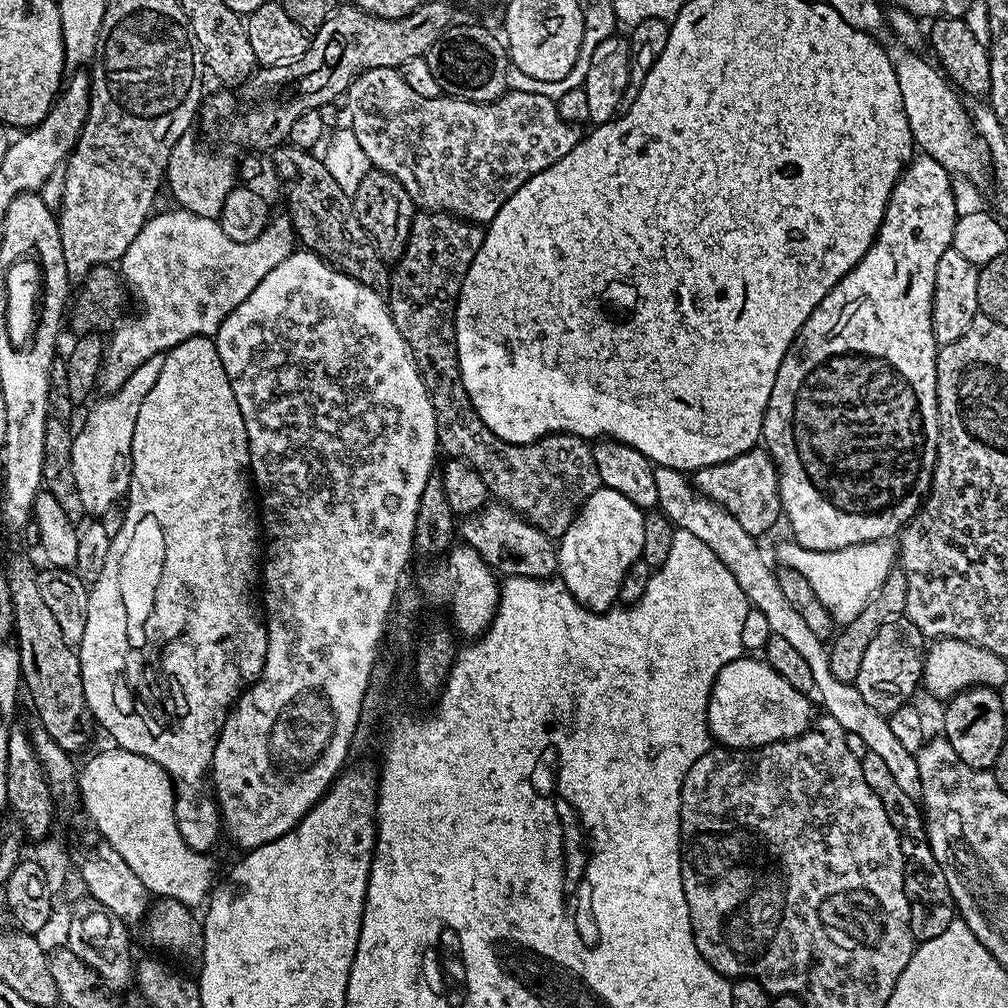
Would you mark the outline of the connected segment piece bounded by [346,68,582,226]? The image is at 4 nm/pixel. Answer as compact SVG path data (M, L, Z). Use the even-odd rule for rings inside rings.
M395 68L366 70L353 80L346 93L352 133L366 150L375 171L393 176L410 194L413 205L425 212L450 212L461 220L487 225L502 210L506 198L514 194L534 174L546 172L558 158L566 158L582 138L579 127L570 125L558 114L555 100L543 92L509 90L489 104L455 100L453 96L416 96Z

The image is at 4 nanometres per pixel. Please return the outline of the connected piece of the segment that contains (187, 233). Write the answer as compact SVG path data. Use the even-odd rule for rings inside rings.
M157 211L149 216L142 230L138 230L138 238L130 242L126 254L122 254L118 261L119 274L127 291L133 297L136 295L136 300L140 303L140 313L137 316L125 315L107 341L102 365L102 384L108 390L121 388L128 375L138 366L168 353L180 342L195 336L215 337L224 319L234 310L238 310L238 306L242 306L246 298L250 298L254 286L258 286L258 282L262 282L262 278L266 278L266 274L270 274L270 270L278 266L278 262L286 262L286 258L294 251L292 222L287 215L273 215L262 234L254 238L254 242L234 242L226 238L224 232L214 230L212 220L195 216L192 212L175 211Z

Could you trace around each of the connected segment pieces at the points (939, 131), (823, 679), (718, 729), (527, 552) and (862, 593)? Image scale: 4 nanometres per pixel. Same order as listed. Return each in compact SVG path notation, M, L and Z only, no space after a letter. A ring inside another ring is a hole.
M895 38L889 41L886 51L898 80L902 110L906 114L906 122L910 124L913 145L923 155L934 158L934 162L938 162L950 174L976 178L983 168L985 171L986 152L970 123L969 113L966 108L964 112L960 105L961 97L934 64L927 64L919 56L919 51L908 48Z
M657 465L653 472L659 511L671 521L673 527L701 539L714 554L718 555L719 561L734 575L734 580L744 597L748 599L749 605L761 611L763 617L767 619L771 635L786 638L786 642L791 642L794 650L798 650L800 657L810 665L810 674L814 674L814 692L815 695L820 695L820 700L824 703L823 711L827 716L835 718L838 726L842 726L845 732L858 734L867 751L880 755L882 762L886 762L894 782L898 782L898 786L902 786L906 794L913 798L919 797L920 779L915 755L907 752L899 744L898 738L894 738L894 733L888 725L888 717L874 710L872 706L866 706L862 694L858 694L855 683L838 682L838 678L834 678L830 671L829 645L806 626L806 622L799 617L794 611L794 606L790 606L789 600L782 594L782 589L778 587L776 568L768 565L768 560L760 549L761 541L746 534L742 524L732 514L727 513L714 501L699 495L685 473L660 465Z
M741 655L740 659L732 660L726 666L722 666L722 670L718 670L718 678L714 678L714 686L712 687L712 693L710 694L710 702L708 703L708 730L712 734L712 739L717 745L725 748L761 748L767 744L773 744L774 742L782 742L783 740L792 740L796 736L800 736L807 728L812 727L812 721L814 719L814 711L812 712L812 704L808 701L809 697L803 692L794 690L792 686L776 670L768 665L767 660L763 658L757 658L757 660L751 660L751 655Z
M489 502L473 514L463 517L458 524L458 536L467 547L473 548L501 577L521 576L535 580L551 580L557 575L557 545L553 537L542 534L528 520L499 502Z
M891 539L855 544L829 552L810 550L795 542L787 543L780 548L779 563L785 568L798 570L798 574L802 574L802 578L806 578L810 586L814 586L818 602L826 606L833 621L840 626L854 622L854 618L862 614L862 606L866 606L866 602L870 602L882 582L886 582L898 560L898 548Z

